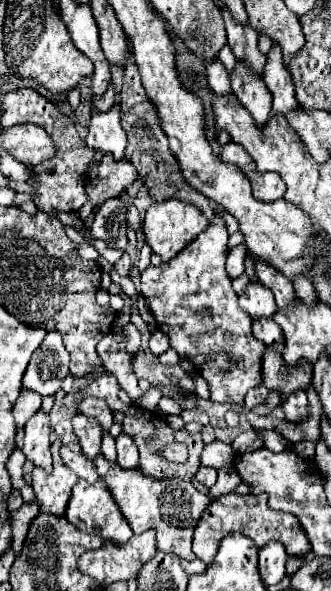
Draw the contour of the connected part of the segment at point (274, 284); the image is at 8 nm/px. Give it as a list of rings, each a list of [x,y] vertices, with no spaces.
[[[258,261],[254,263],[254,269],[256,269],[260,281],[274,293],[278,307],[288,307],[290,301],[294,301],[296,291],[292,287],[292,281],[290,279],[280,277],[278,273],[274,273],[274,269],[270,265],[260,265]]]

